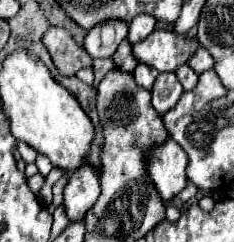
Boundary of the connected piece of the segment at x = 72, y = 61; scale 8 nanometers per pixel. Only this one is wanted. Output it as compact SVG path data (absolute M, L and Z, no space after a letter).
M49 26L41 40L49 50L59 74L75 76L77 70L91 66L91 56L73 40L73 36L65 28Z

